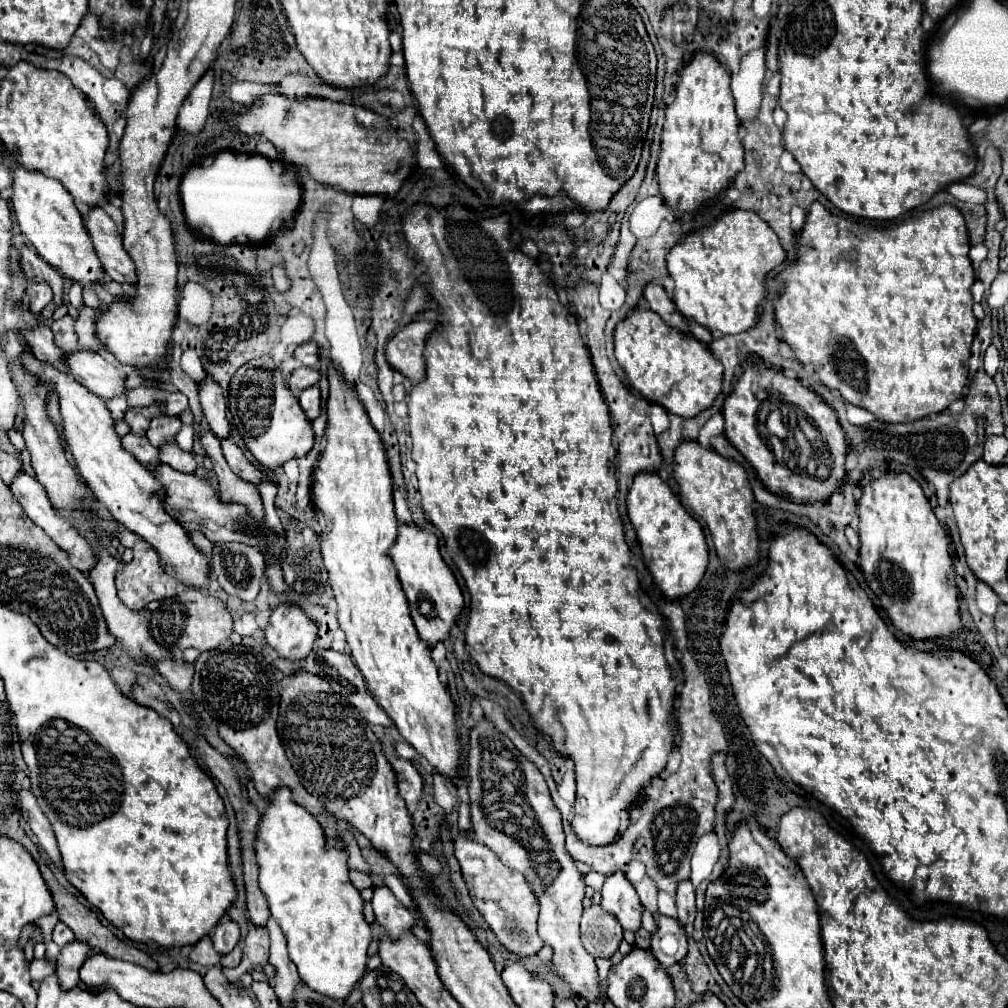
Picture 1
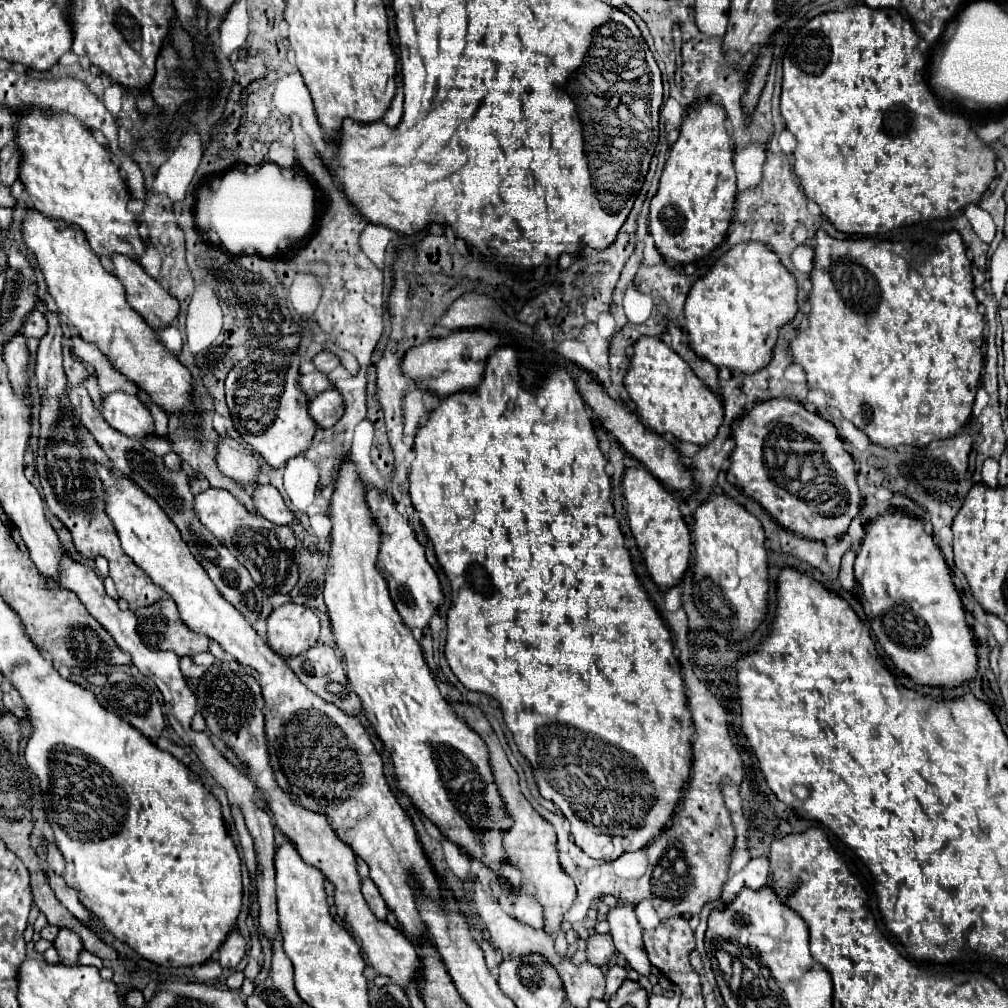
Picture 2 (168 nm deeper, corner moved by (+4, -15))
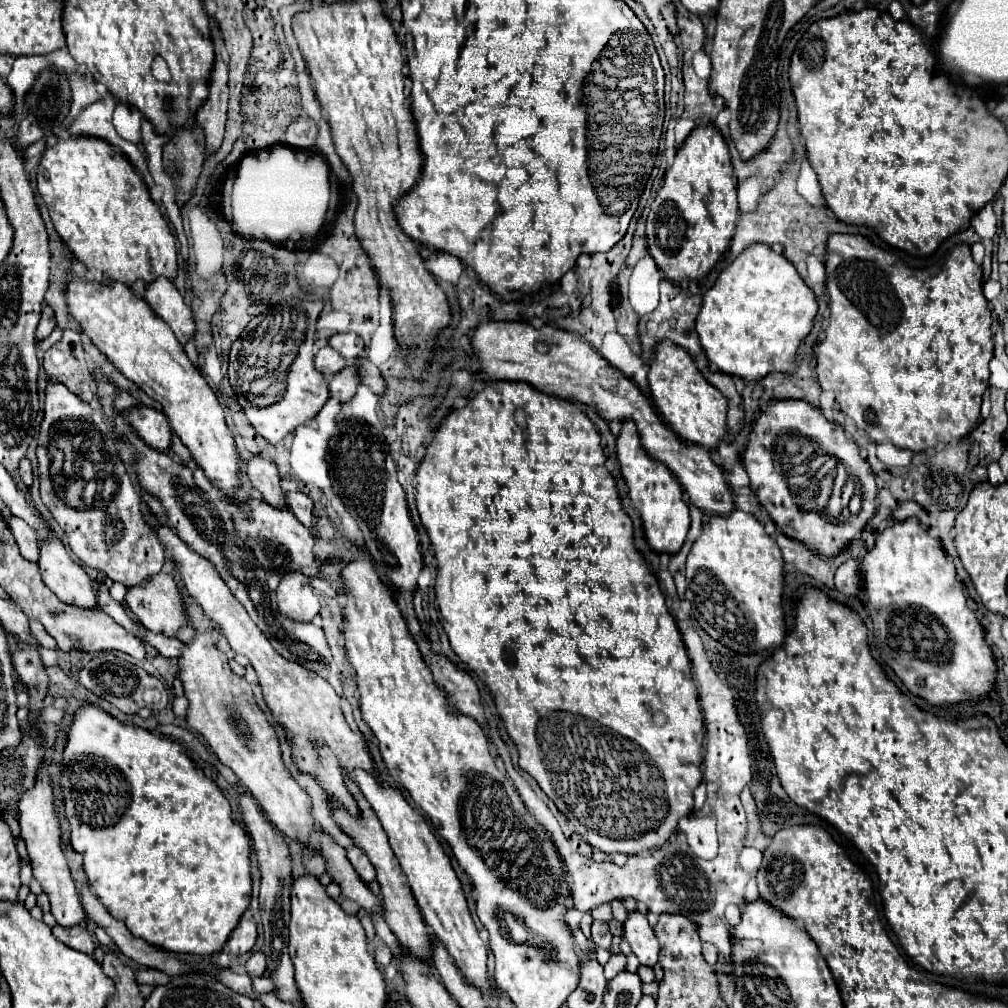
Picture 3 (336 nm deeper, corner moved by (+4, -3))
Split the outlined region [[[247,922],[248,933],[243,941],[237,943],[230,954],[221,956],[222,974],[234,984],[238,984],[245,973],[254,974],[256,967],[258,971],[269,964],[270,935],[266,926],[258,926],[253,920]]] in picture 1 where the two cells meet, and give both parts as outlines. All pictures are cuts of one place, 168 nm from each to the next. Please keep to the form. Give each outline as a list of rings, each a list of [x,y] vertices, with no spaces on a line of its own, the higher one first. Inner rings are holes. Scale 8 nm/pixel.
[[[253,920],[246,923],[248,933],[242,941],[243,954],[241,963],[235,968],[222,967],[222,974],[234,984],[238,984],[239,979],[245,973],[256,973],[261,968],[269,964],[270,956],[270,935],[266,930],[266,926],[258,926]]]
[[[242,941],[234,946],[234,950],[230,954],[221,956],[220,966],[225,968],[235,968],[241,963],[243,954]]]

